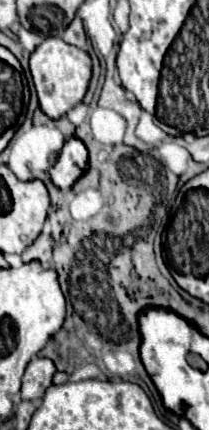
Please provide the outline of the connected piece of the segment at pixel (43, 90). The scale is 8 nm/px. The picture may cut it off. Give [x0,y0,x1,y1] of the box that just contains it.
[29,37,91,119]

